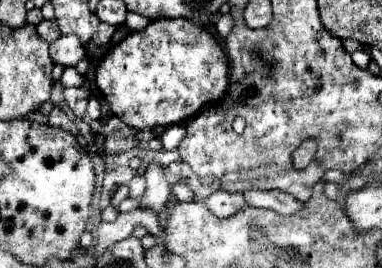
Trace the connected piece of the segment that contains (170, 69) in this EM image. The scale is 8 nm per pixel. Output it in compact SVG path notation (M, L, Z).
M186 18L152 20L140 32L128 32L96 68L96 84L106 96L112 112L136 130L150 130L156 126L170 126L194 116L206 104L218 102L226 94L228 60L220 42L206 28Z

